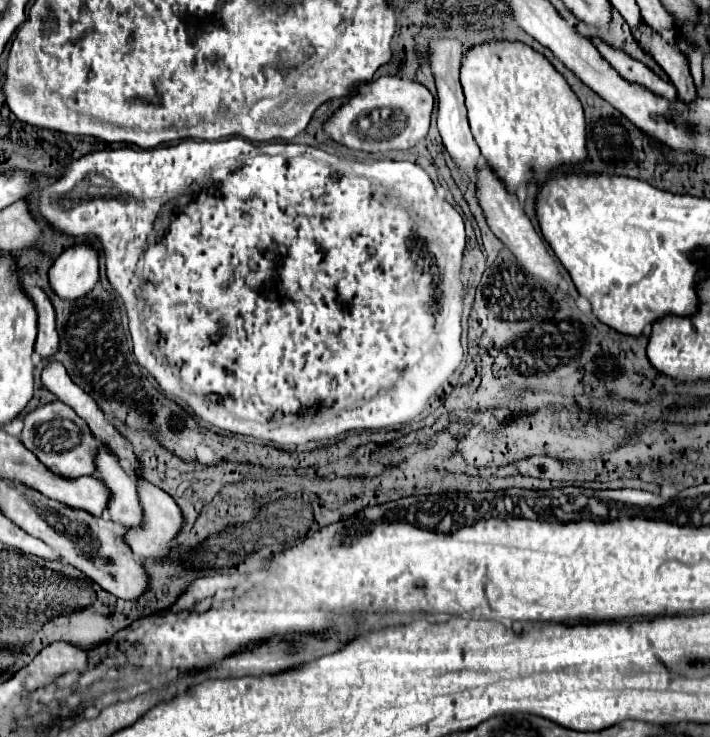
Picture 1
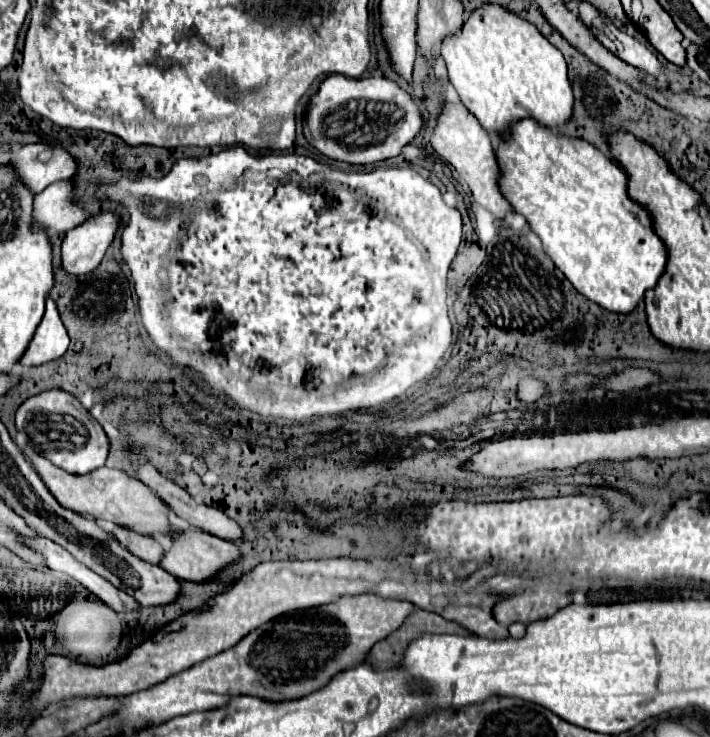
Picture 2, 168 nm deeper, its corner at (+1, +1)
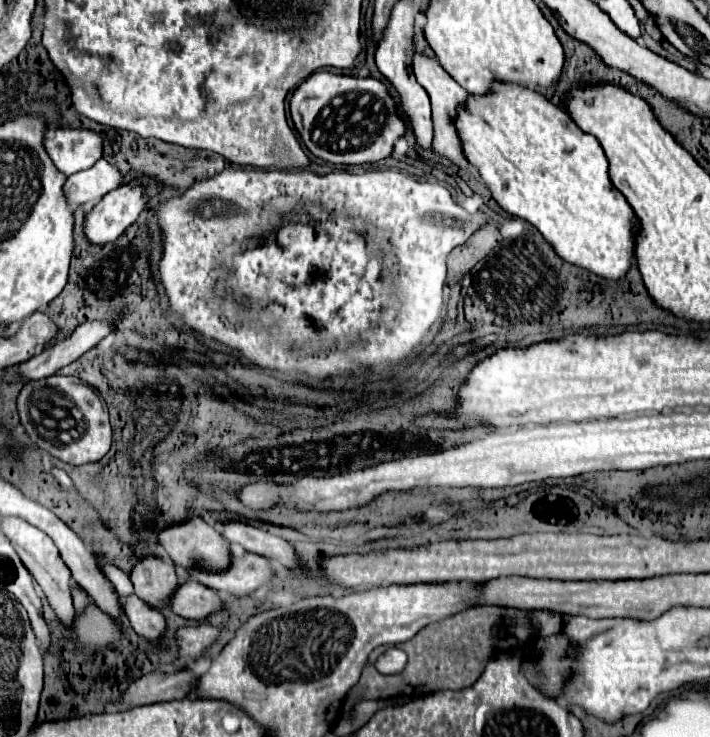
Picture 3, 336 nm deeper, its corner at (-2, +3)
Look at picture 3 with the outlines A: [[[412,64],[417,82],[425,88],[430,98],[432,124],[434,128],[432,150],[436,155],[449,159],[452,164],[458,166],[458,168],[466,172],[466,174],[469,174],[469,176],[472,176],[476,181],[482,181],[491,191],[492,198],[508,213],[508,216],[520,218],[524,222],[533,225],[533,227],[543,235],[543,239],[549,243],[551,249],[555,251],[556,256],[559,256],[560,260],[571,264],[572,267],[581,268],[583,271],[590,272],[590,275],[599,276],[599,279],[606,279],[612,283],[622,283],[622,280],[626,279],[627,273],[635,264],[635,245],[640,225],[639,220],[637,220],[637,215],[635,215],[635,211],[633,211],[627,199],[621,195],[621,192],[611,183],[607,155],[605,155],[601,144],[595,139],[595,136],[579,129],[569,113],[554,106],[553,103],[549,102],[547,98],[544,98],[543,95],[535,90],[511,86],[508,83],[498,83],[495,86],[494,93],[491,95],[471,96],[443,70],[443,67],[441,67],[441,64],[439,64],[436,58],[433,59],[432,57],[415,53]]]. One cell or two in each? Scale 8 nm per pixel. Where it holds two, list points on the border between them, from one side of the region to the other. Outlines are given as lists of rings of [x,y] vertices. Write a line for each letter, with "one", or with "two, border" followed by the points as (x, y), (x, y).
A: two, border (469, 94), (466, 102), (457, 110), (454, 125), (466, 159), (482, 180)

